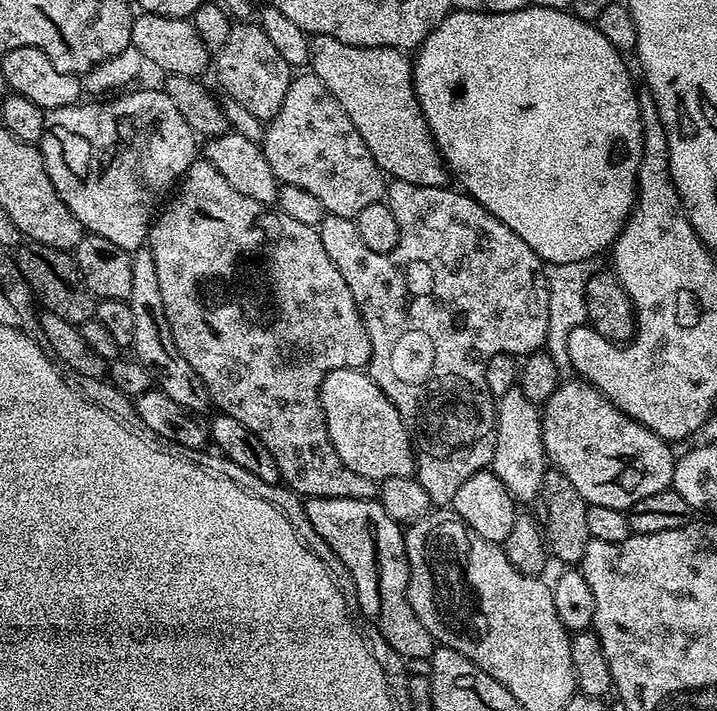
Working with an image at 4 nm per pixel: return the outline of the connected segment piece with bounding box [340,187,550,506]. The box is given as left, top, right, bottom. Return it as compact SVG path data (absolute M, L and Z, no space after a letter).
M444 187L436 188L436 244L402 244L394 246L386 254L364 252L364 264L340 264L342 278L346 278L346 286L350 286L350 294L354 294L354 302L360 311L362 322L366 326L366 334L370 334L370 358L366 369L374 383L394 402L402 422L406 426L408 436L412 439L412 451L416 453L416 481L430 494L433 505L451 505L454 494L458 494L458 486L466 482L475 472L483 472L489 467L494 458L494 442L496 441L496 400L484 381L486 362L494 358L494 354L510 354L517 358L539 352L548 343L548 287L544 277L544 264L510 226L503 224L490 210L486 210L479 202L463 191L458 190L454 196L444 196Z

